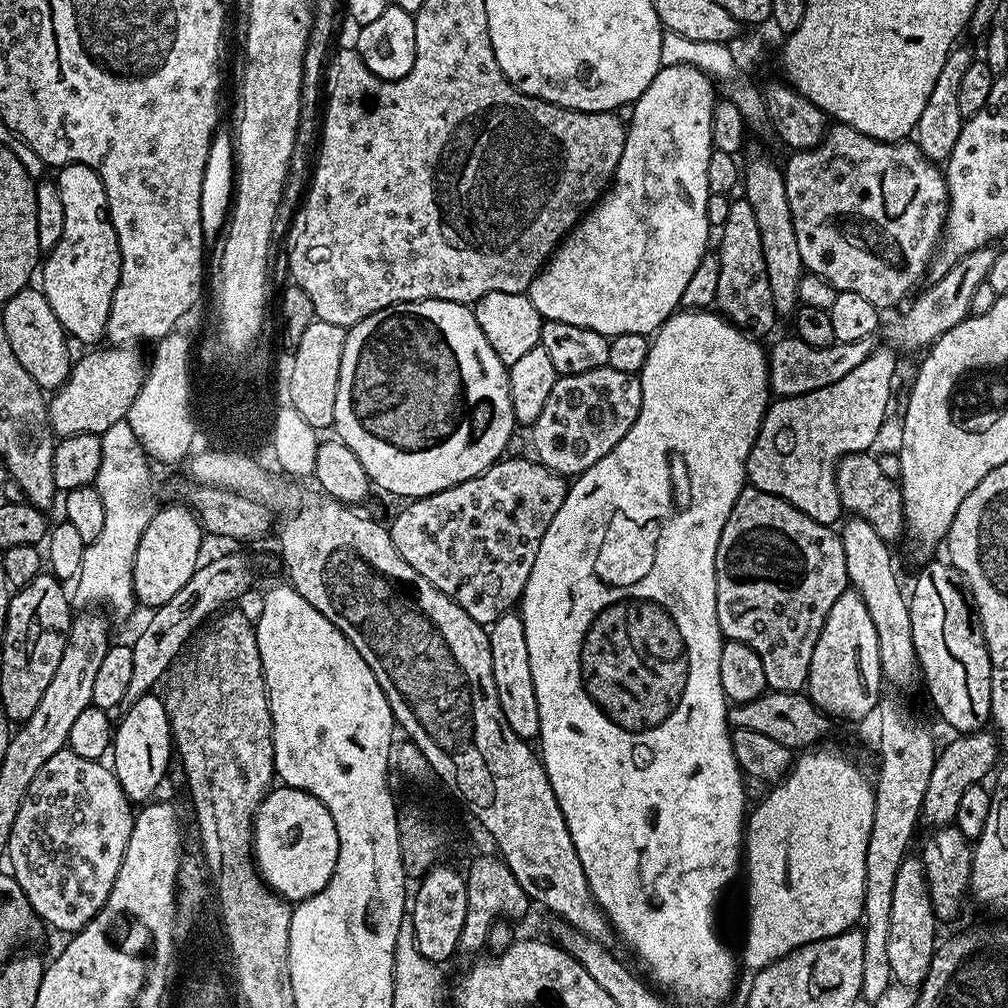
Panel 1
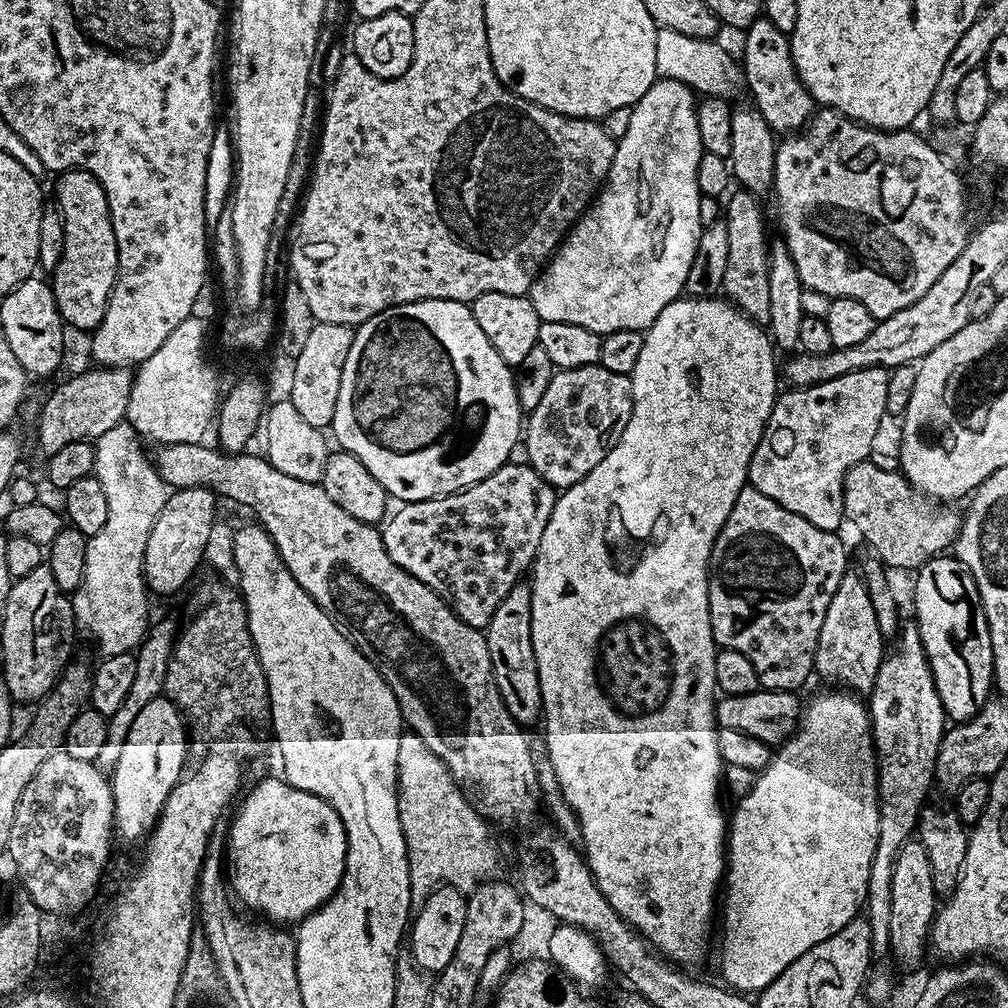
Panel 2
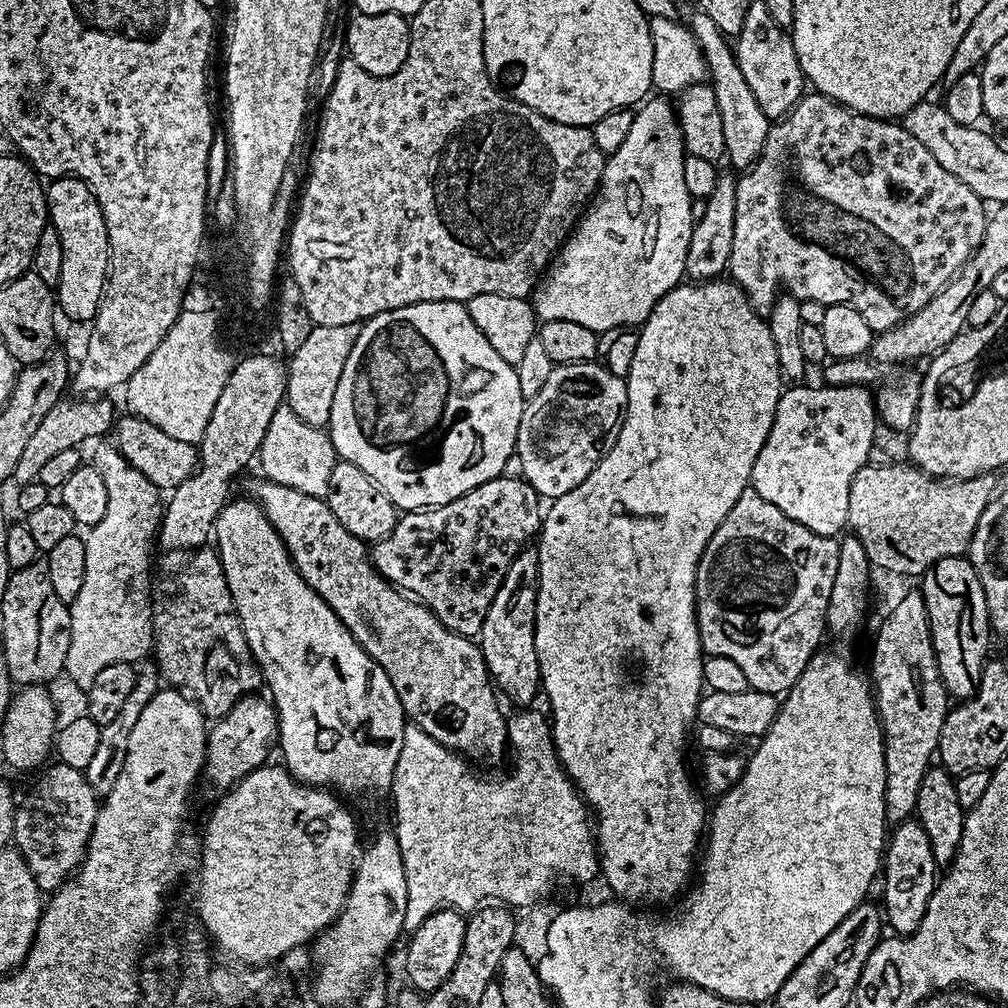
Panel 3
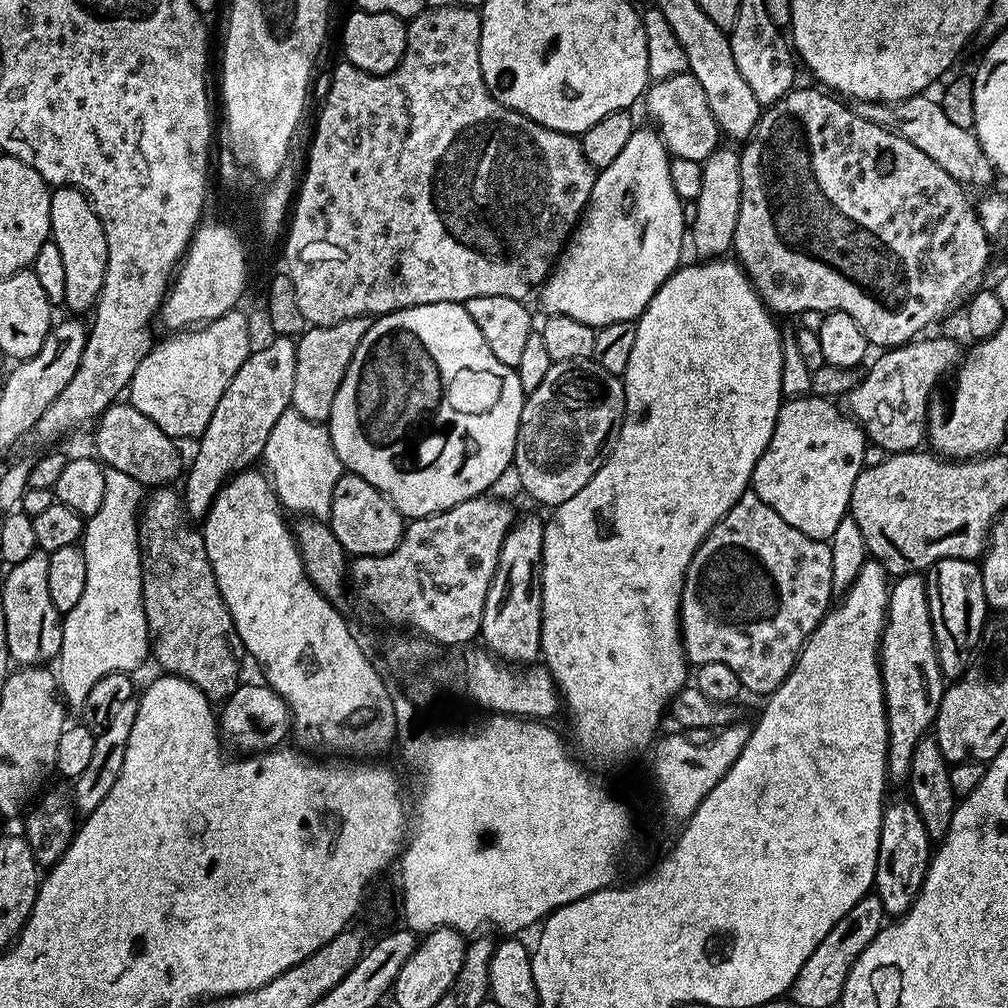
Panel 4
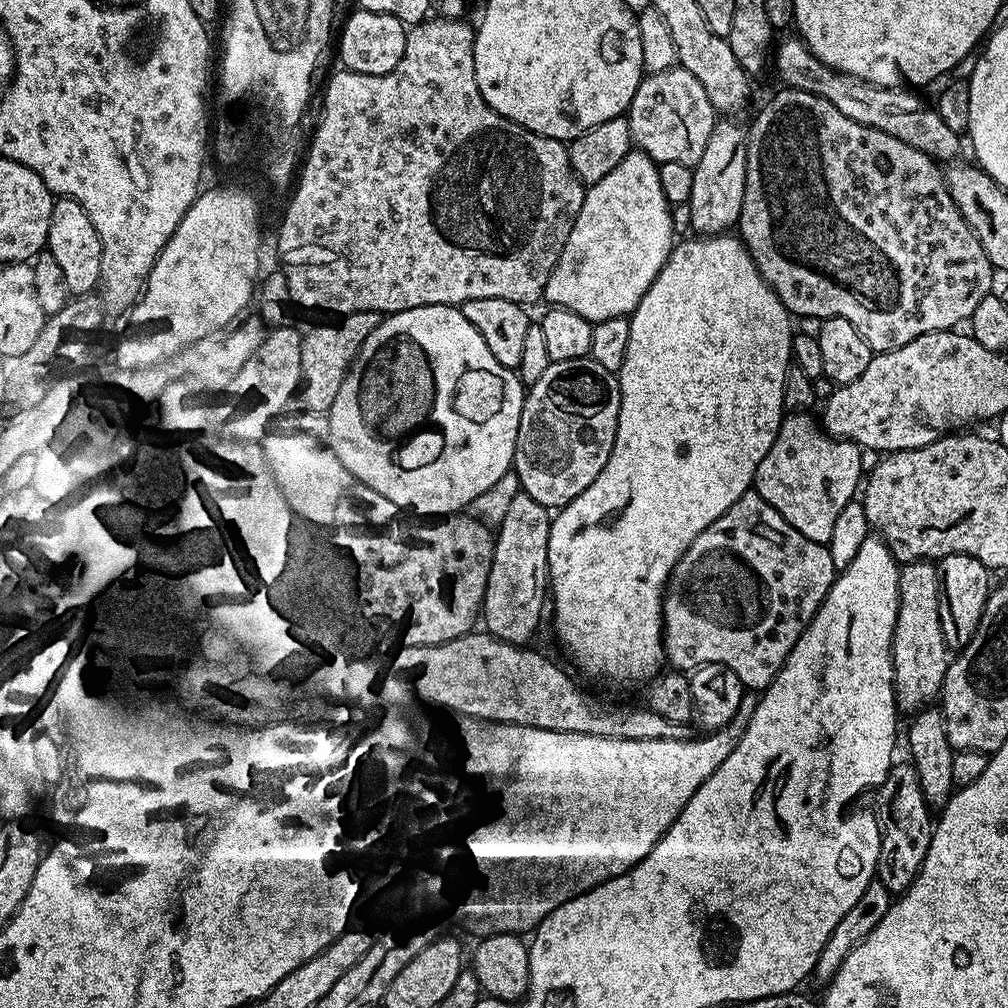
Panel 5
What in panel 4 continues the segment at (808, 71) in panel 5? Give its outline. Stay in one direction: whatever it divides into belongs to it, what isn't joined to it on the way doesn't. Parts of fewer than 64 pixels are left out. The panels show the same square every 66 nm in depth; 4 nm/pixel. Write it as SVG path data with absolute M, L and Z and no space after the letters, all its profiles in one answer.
M921 94L891 102L862 100L855 105L855 110L862 118L866 118L870 122L906 138L906 142L918 146L918 150L922 150L922 154L926 154L934 162L938 162L938 166L942 166L942 170L946 170L946 174L950 174L950 178L960 181L961 184L971 186L971 184L990 183L992 176L994 177L994 169L986 158L975 131L972 128L954 126L954 122L950 122L950 118L946 118L946 110L942 110L939 99L932 97L931 100L930 97L931 95Z

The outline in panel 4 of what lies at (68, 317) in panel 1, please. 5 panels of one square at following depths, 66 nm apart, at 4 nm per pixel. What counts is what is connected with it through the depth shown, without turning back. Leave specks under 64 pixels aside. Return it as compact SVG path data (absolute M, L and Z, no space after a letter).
M57 187L52 192L50 200L50 226L51 243L58 246L66 269L66 294L63 307L72 314L91 313L95 309L96 299L100 297L108 257L106 234L102 230L102 222L96 209L80 189Z

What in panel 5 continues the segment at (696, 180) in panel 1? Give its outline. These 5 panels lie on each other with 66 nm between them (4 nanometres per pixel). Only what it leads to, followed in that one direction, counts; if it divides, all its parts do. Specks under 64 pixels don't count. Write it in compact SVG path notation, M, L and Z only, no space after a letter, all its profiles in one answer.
M631 150L614 170L585 191L582 210L578 210L574 230L570 230L570 238L566 238L566 246L550 274L550 282L546 282L543 299L549 300L549 305L574 310L593 322L628 316L646 290L650 290L654 278L658 278L673 247L672 210L666 194L662 194L662 182L658 182L658 165L645 152Z

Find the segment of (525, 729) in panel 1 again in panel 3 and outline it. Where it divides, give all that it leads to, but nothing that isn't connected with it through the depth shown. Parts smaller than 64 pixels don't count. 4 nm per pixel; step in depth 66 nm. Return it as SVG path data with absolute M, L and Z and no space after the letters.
M528 546L510 562L510 570L506 570L506 578L502 578L502 586L498 586L490 610L486 610L486 622L482 622L478 637L493 685L505 701L517 704L515 707L520 710L535 705L532 703L536 695L539 697L542 692L538 650L534 646L539 585L540 554L535 547Z

